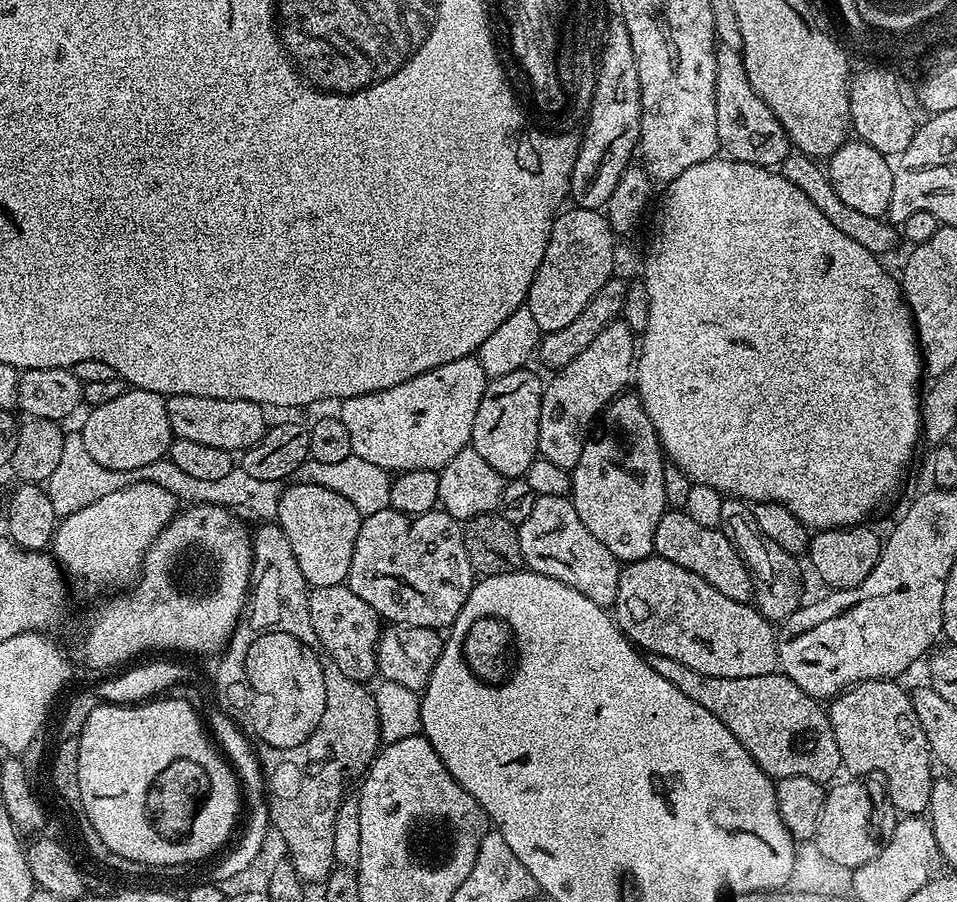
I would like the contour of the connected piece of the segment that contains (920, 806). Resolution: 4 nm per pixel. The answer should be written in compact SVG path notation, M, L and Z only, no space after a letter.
M867 680L864 683L856 684L852 688L848 688L847 691L840 693L835 697L828 706L828 713L831 718L831 726L835 730L835 738L838 741L838 748L840 759L843 767L847 768L854 774L855 777L862 778L860 776L864 774L870 774L872 772L881 772L886 780L888 786L888 794L891 802L901 811L903 815L923 815L928 808L930 794L932 793L933 782L936 779L935 773L932 773L931 768L934 768L934 757L929 750L929 742L926 740L926 732L922 729L922 722L918 719L918 714L914 709L911 693L908 690L904 690L896 680Z

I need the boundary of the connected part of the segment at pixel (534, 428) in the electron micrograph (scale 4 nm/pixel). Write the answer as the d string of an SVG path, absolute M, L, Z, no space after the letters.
M523 367L489 379L482 402L478 402L478 415L474 418L470 446L505 478L523 477L538 459L540 450L538 422L545 381L528 371L527 367Z

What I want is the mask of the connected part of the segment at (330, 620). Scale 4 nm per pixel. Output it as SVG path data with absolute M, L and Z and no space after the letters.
M347 583L338 586L322 586L312 588L308 593L310 606L310 622L314 626L314 634L318 634L318 642L324 648L324 653L346 674L346 678L368 682L376 671L376 644L380 640L382 621L376 611L354 590L348 588Z

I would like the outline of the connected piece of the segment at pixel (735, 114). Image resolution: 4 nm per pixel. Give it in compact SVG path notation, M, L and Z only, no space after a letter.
M720 46L716 49L714 115L718 118L718 142L721 149L731 159L751 164L756 164L760 160L773 160L777 166L780 166L783 165L784 159L790 155L790 141L786 130L778 122L774 110L770 110L770 106L766 106L766 102L762 102L762 98L756 93L754 86L750 86L750 78L746 78L741 53L735 48Z

